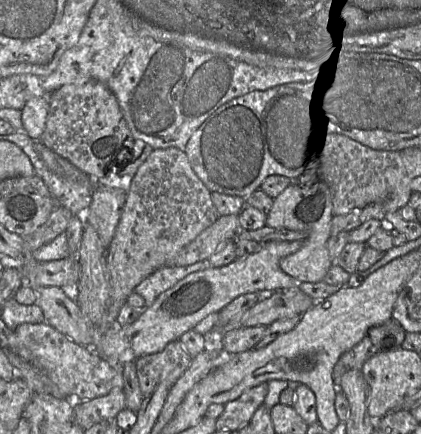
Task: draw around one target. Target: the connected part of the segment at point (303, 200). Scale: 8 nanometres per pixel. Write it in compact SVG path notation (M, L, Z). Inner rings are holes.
M291 183L273 199L272 208L267 214L266 225L273 228L302 231L307 234L299 250L280 260L281 269L299 283L322 281L332 266L327 249L327 240L331 235L333 214L326 192L316 184Z

